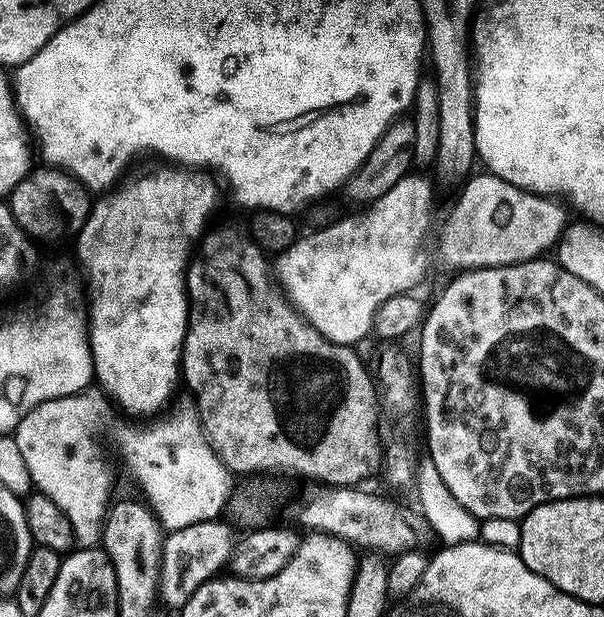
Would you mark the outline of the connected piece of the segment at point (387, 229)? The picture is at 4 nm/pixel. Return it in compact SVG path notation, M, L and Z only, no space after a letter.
M410 171L406 173L403 179L399 179L399 183L395 183L395 187L391 187L391 191L387 191L387 195L383 195L379 200L372 202L364 211L353 211L350 217L345 217L342 221L337 221L334 225L329 225L326 229L321 229L318 233L309 233L298 236L298 239L290 249L286 249L280 254L275 261L275 277L285 296L293 302L298 313L304 320L321 332L329 341L335 342L337 345L356 346L357 341L361 341L365 336L373 333L373 320L376 312L379 311L380 305L387 299L391 299L397 294L408 294L410 291L416 290L416 285L425 277L425 268L429 265L429 253L425 250L425 240L429 237L429 224L433 221L433 185L418 171Z

